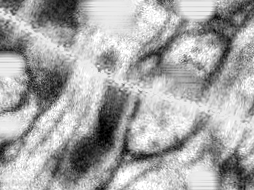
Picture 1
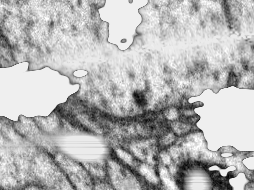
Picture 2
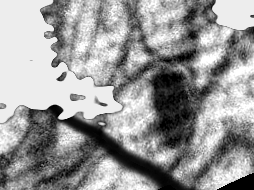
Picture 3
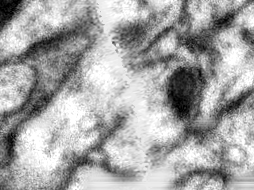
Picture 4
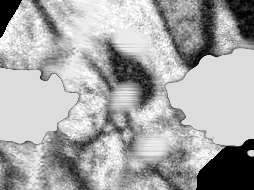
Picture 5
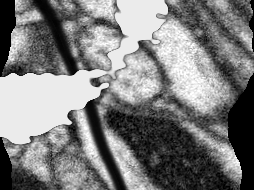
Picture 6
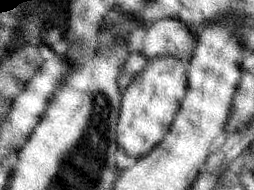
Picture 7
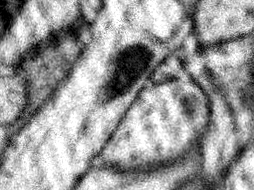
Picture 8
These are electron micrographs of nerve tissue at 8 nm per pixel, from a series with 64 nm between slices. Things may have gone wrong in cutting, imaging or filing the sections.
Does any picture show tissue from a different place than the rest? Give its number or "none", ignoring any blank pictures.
2

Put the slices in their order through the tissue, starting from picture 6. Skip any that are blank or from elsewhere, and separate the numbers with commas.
6, 7, 1, 5, 8, 4, 3

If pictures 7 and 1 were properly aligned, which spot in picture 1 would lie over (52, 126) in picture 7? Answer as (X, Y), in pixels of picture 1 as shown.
(71, 102)

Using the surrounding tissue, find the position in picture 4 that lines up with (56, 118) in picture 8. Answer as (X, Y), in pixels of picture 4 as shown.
(58, 108)

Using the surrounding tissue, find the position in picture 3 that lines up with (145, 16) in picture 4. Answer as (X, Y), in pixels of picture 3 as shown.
(104, 40)

